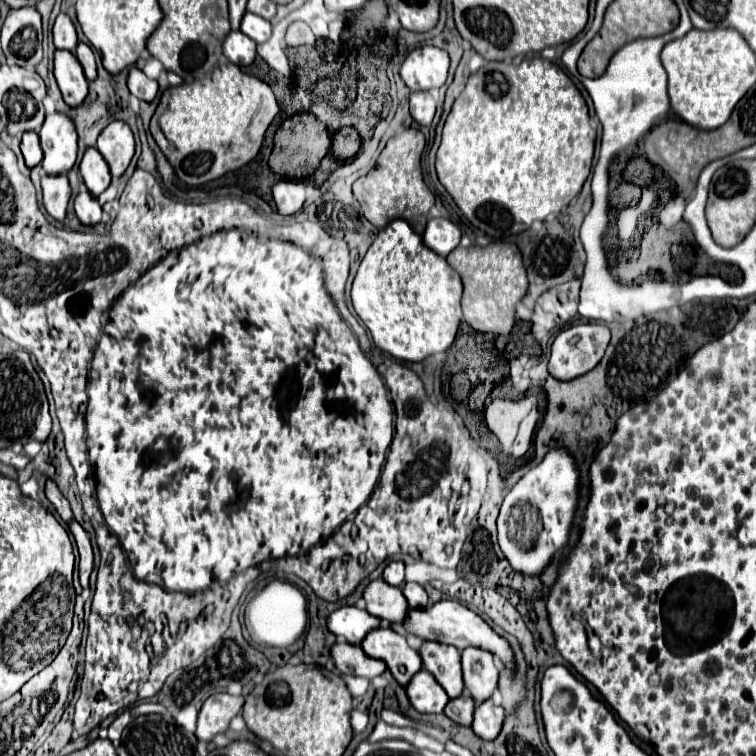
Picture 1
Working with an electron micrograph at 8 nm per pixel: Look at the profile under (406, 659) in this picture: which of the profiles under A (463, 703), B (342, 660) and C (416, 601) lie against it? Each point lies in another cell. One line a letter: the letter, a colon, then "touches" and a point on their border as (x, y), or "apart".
A: apart
B: touches (373, 657)
C: apart

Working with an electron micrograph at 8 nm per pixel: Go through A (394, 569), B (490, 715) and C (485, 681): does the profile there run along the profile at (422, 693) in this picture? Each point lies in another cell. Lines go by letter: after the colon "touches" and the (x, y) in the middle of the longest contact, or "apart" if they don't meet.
A: apart
B: apart
C: apart

